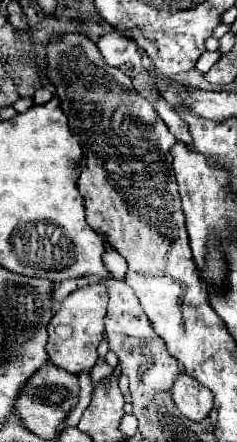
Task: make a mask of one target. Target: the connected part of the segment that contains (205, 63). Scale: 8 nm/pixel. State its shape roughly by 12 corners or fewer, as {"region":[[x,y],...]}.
{"region":[[205,51],[197,61],[197,69],[201,73],[213,67],[219,61],[221,53]]}

